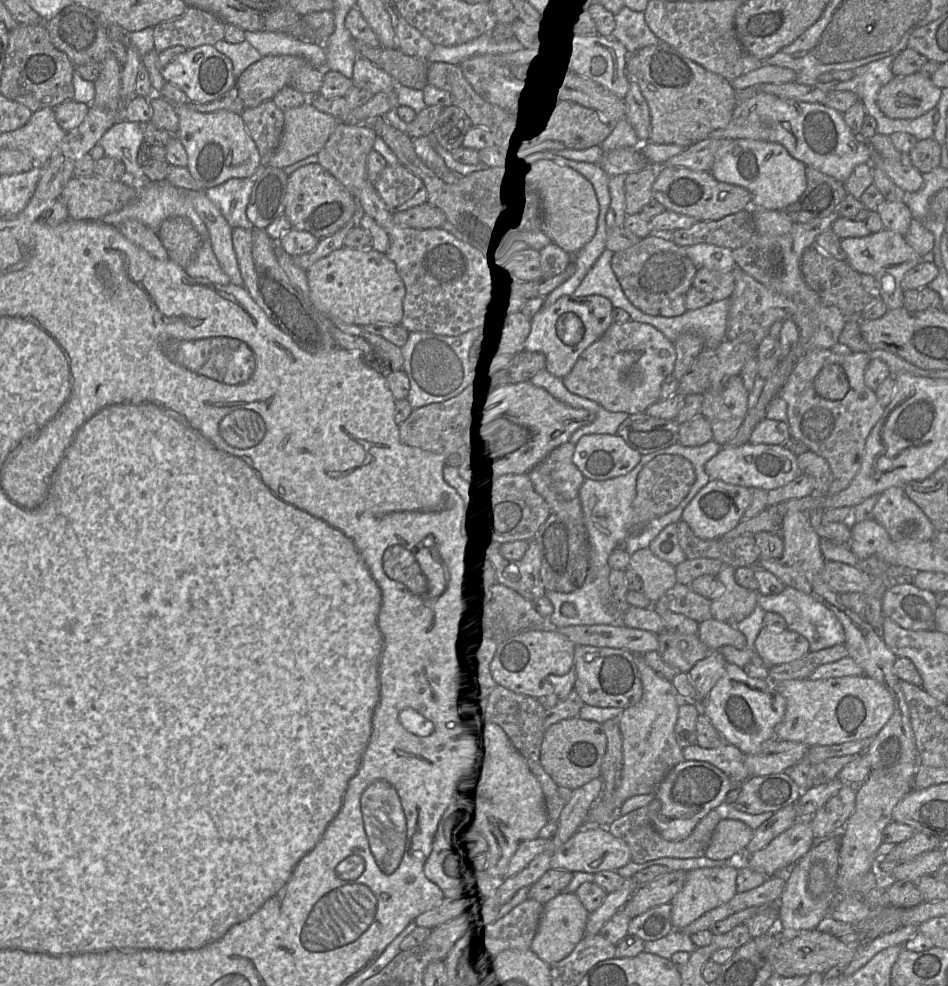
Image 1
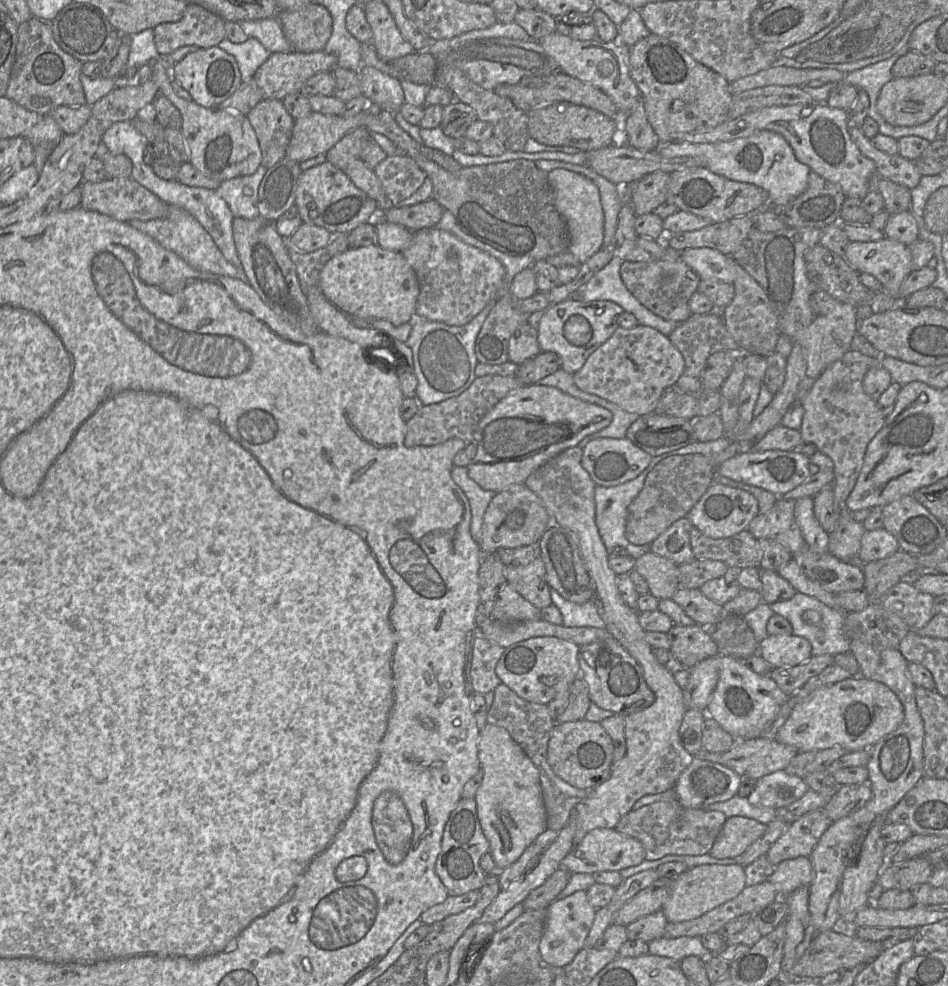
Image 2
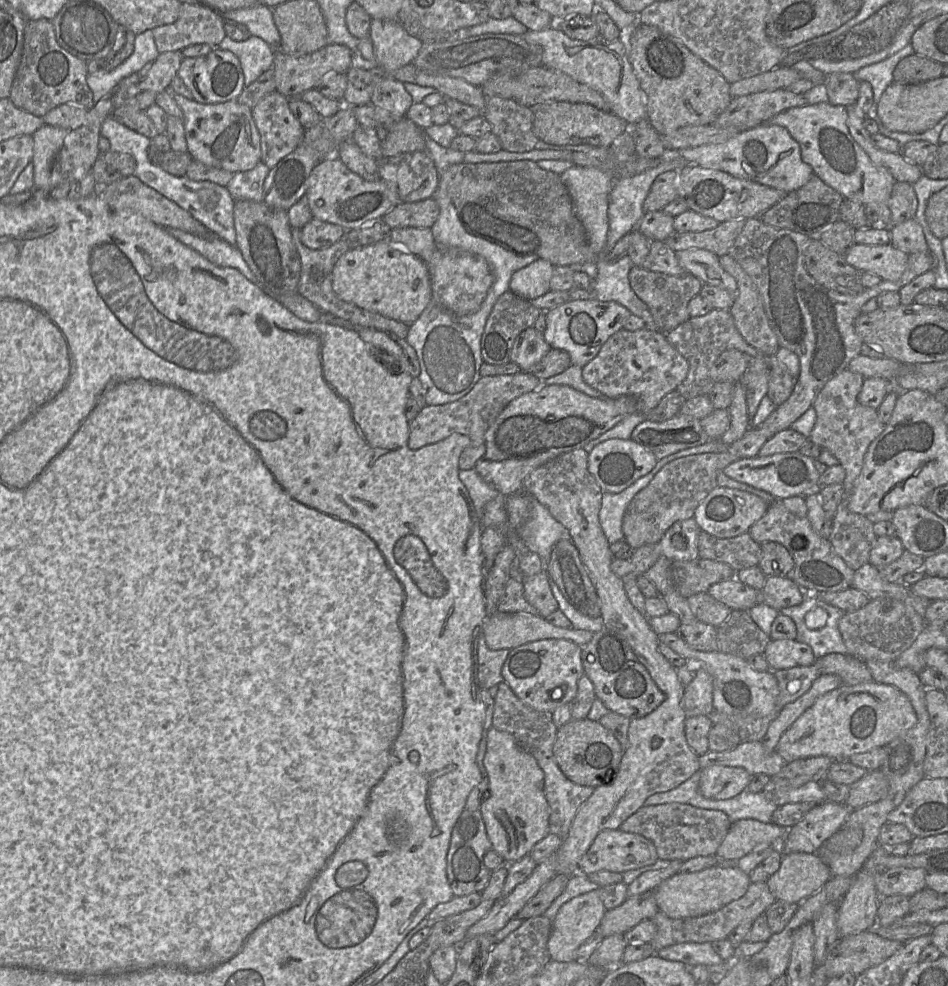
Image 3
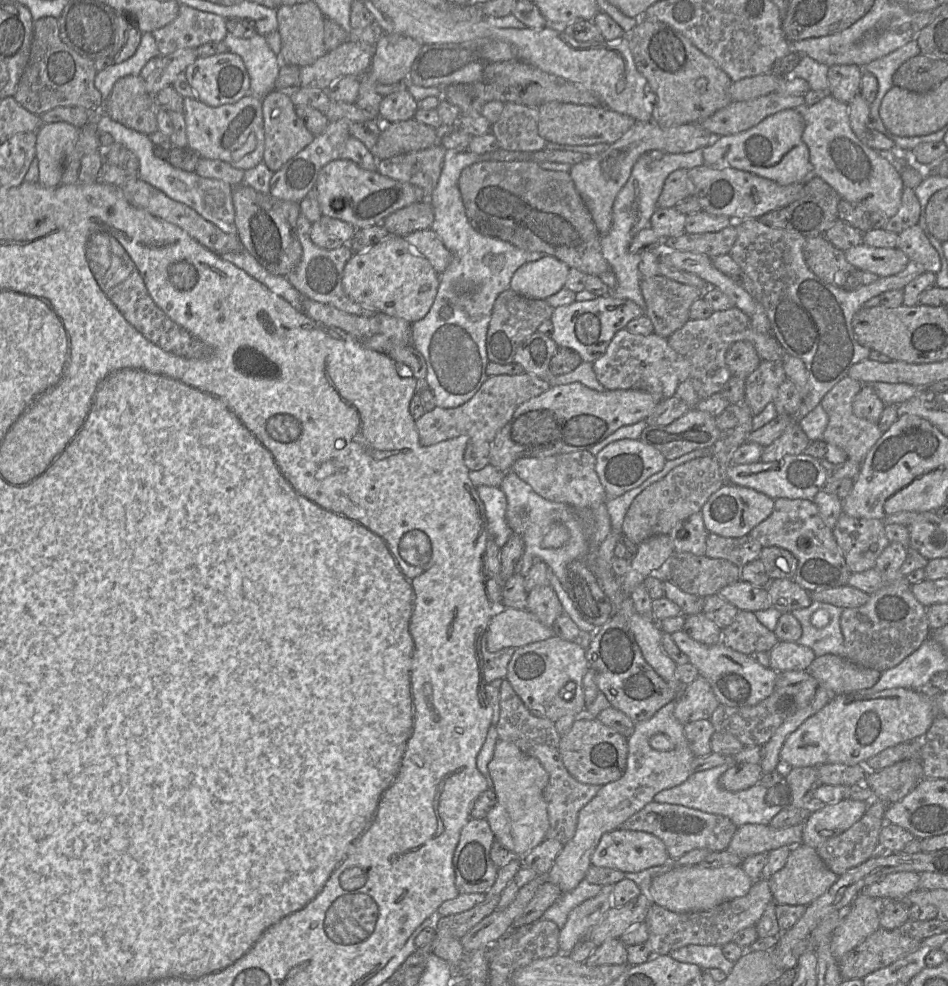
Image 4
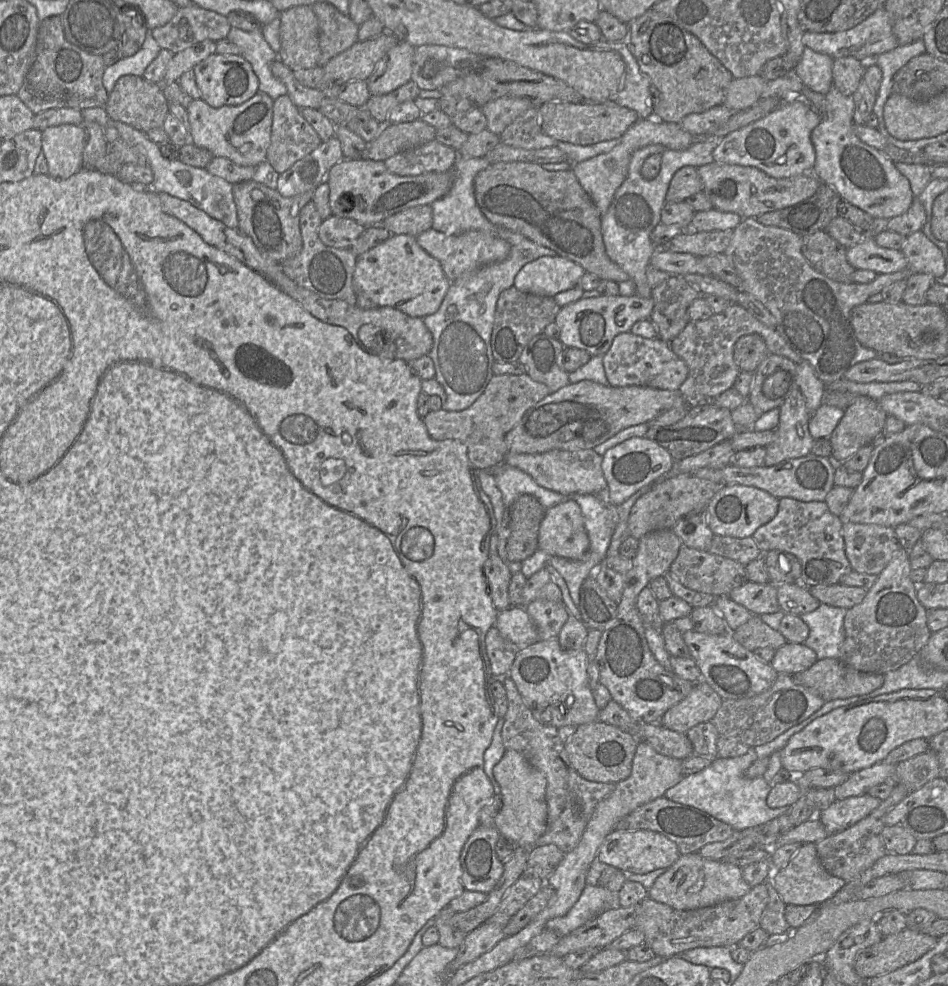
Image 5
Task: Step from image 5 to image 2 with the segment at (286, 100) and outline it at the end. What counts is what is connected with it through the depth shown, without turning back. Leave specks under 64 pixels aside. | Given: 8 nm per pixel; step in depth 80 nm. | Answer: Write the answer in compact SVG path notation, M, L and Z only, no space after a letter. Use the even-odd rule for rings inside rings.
M282 100L260 101L246 114L257 136L261 163L270 168L285 157L295 119L286 111Z

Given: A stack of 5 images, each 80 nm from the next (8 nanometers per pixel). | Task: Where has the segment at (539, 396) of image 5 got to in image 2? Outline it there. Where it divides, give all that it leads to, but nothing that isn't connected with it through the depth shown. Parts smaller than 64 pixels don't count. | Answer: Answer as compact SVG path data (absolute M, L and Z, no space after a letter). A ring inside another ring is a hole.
M486 375L476 377L472 384L461 394L438 403L421 405L416 414L406 422L406 447L431 446L449 439L458 438L466 443L453 459L453 464L466 467L476 455L474 433L481 419L505 396L525 384L521 384L515 375Z

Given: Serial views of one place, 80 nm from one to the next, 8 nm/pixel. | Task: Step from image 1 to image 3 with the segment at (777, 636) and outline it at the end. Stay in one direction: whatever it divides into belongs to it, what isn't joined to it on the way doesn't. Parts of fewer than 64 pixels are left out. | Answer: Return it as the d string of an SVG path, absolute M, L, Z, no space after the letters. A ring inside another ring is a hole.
M771 639L763 656L771 671L810 666L816 660L812 648L797 639Z

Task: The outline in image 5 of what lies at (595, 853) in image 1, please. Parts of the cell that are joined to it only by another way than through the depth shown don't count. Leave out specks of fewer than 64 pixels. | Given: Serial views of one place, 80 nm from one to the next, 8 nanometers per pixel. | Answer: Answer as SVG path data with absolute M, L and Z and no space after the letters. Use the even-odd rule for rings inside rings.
M613 830L602 841L596 859L626 874L646 874L656 869L670 868L681 854L675 842L651 830Z

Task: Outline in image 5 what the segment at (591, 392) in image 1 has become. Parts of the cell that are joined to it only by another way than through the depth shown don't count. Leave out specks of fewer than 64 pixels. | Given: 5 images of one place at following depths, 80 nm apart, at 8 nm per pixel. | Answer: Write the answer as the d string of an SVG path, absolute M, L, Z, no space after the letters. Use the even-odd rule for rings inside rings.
M631 332L618 334L603 355L603 365L608 385L613 387L646 386L662 390L678 390L686 380L689 369L660 338L644 338Z

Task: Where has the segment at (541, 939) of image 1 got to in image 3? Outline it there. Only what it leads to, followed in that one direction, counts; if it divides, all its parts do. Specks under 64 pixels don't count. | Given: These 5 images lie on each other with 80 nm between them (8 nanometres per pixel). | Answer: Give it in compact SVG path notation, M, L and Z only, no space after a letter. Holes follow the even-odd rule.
M600 887L563 904L552 920L551 934L547 943L550 959L557 962L575 961L576 950L598 929L606 911L600 898Z

